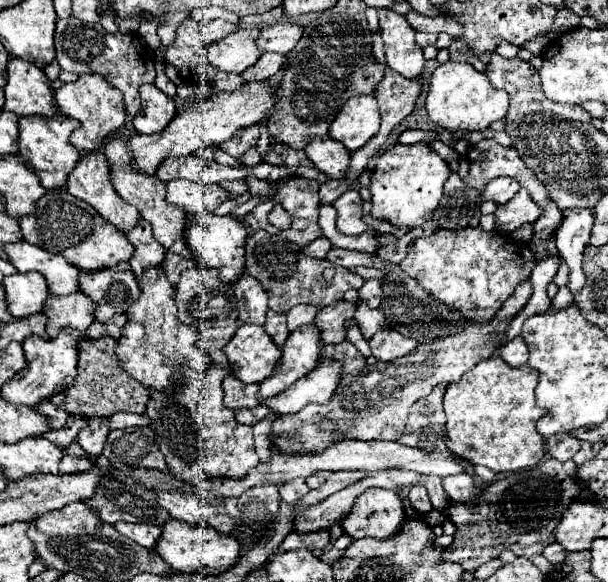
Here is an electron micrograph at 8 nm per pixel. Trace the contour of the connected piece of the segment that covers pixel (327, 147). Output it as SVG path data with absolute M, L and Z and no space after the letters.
M325 136L325 138L313 138L309 146L305 146L305 154L315 164L319 172L323 172L329 178L345 178L345 172L349 168L351 152L341 146L341 142Z

